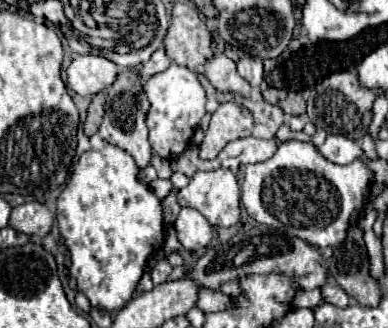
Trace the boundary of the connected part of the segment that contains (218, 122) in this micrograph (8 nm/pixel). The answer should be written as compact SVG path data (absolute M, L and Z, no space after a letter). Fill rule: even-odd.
M224 102L220 108L212 114L210 126L206 130L206 136L200 144L200 158L212 160L218 156L218 152L232 140L250 136L254 128L252 114L236 104L236 102Z

